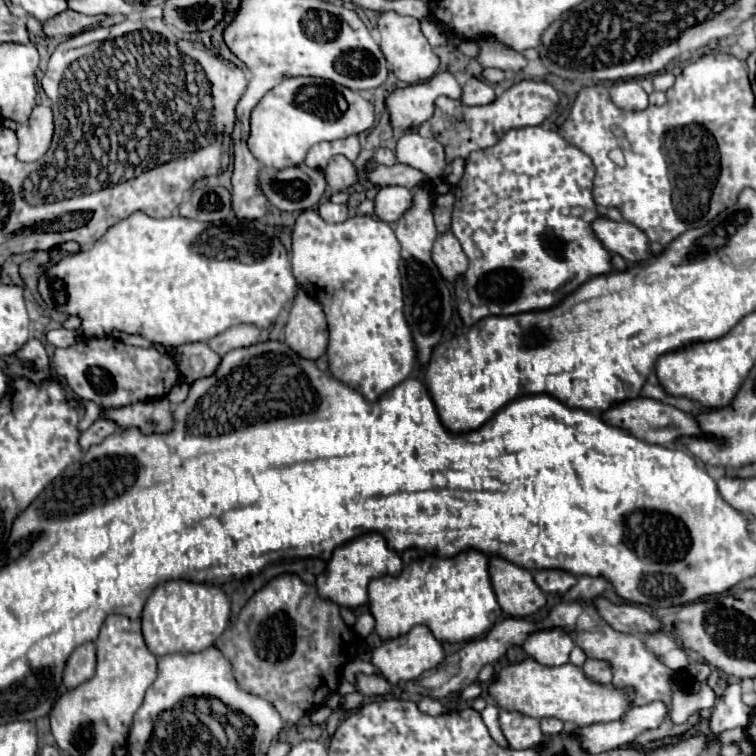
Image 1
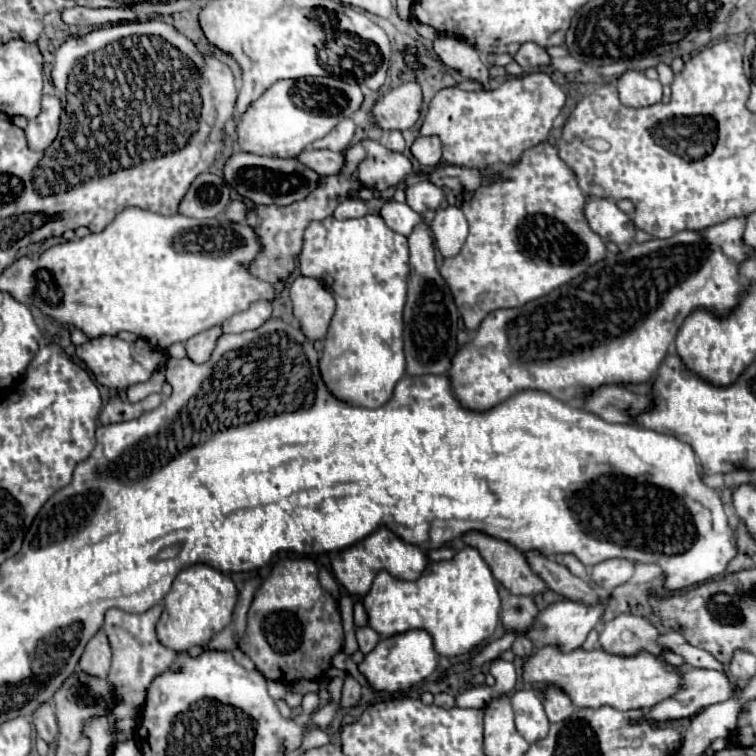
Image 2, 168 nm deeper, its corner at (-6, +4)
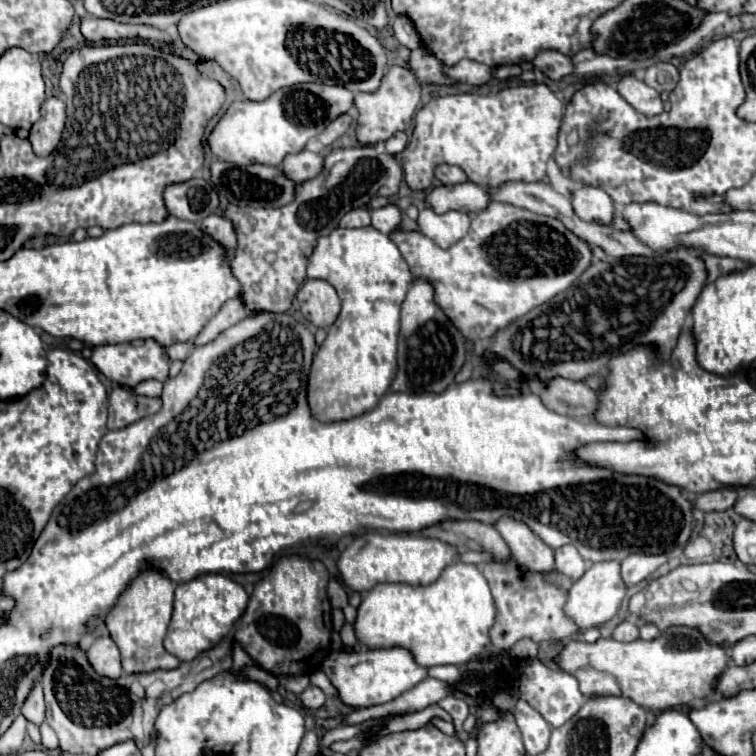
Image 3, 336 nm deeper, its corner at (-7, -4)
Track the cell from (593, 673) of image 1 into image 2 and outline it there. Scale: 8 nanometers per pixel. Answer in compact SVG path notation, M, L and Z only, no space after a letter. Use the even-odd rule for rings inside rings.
M619 614L605 624L599 644L607 648L607 652L619 652L623 656L633 656L641 650L661 652L657 634L659 630L651 626L645 618L633 614Z

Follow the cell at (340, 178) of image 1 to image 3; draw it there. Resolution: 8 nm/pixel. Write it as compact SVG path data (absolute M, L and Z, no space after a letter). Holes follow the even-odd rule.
M302 150L298 154L290 154L282 162L282 170L294 182L306 182L316 178L324 170L324 158L316 152Z

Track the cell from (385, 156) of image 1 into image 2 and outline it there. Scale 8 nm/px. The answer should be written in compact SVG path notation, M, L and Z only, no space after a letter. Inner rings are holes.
M391 130L391 132L387 134L385 146L387 146L389 150L393 150L393 152L403 152L403 150L405 150L405 140L403 140L401 132L399 132L399 130Z

